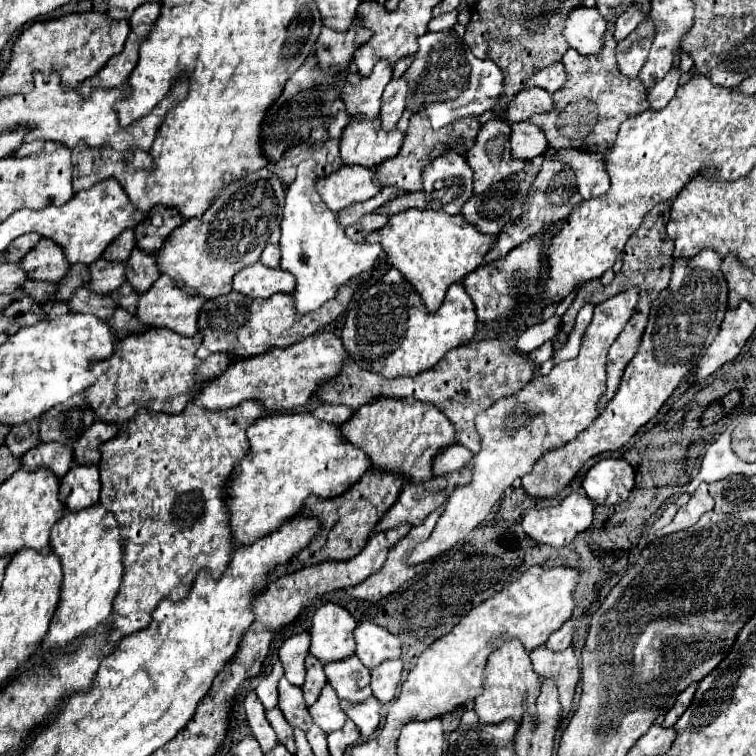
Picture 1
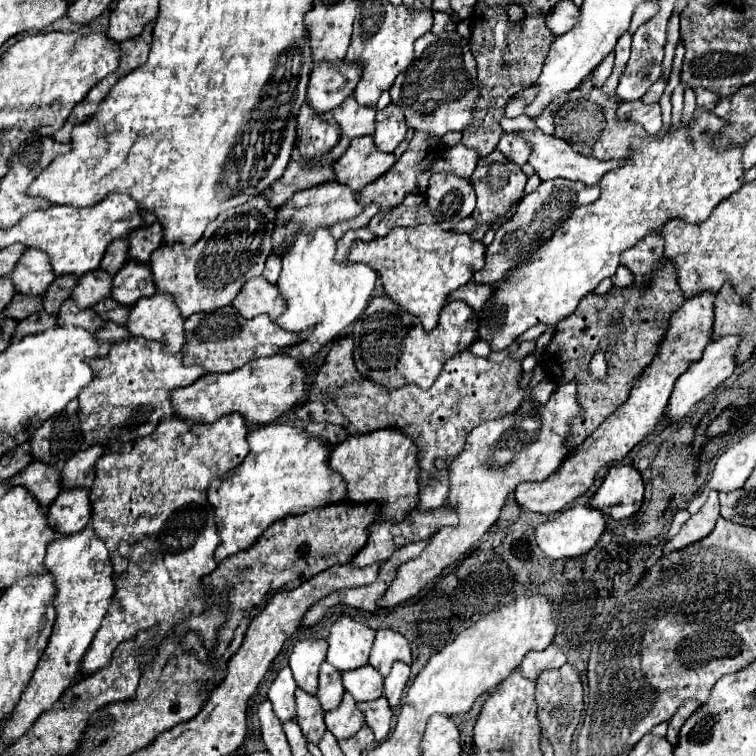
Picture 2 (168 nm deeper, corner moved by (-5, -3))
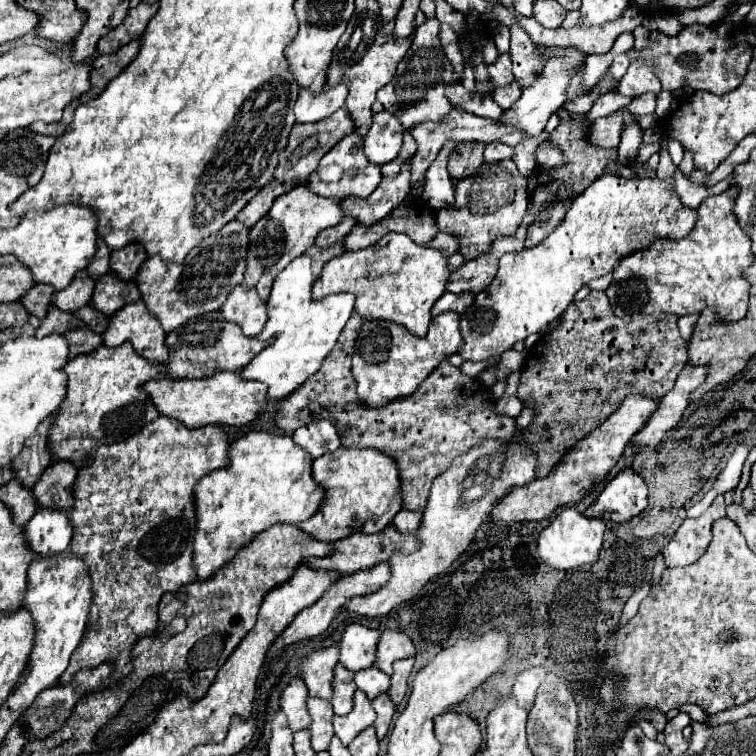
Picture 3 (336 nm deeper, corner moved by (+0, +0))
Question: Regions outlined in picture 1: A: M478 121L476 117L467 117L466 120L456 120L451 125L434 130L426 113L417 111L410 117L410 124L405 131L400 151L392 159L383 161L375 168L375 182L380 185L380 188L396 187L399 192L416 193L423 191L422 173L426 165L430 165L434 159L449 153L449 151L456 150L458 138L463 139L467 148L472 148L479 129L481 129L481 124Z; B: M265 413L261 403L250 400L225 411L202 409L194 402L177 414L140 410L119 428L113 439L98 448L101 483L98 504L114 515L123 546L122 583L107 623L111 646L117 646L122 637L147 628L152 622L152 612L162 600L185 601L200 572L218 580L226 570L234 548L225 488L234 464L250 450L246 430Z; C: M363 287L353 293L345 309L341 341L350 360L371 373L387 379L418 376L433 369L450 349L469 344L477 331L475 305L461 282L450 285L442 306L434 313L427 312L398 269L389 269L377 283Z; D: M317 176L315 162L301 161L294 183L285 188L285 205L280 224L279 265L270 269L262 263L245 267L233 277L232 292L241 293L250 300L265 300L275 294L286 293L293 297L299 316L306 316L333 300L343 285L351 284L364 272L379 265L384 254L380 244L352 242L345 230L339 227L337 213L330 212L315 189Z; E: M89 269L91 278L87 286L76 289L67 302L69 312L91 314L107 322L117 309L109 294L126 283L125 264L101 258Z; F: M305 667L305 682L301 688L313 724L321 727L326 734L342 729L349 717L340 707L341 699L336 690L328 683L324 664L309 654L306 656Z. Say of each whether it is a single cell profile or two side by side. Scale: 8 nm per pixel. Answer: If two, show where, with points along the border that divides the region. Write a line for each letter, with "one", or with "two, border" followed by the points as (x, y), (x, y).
A: one
B: one
C: one
D: two, border (277, 268), (279, 267), (283, 271), (288, 272), (293, 277), (294, 286), (291, 293)
E: two, border (86, 286), (98, 294), (108, 294)
F: two, border (327, 682), (315, 701), (309, 706)

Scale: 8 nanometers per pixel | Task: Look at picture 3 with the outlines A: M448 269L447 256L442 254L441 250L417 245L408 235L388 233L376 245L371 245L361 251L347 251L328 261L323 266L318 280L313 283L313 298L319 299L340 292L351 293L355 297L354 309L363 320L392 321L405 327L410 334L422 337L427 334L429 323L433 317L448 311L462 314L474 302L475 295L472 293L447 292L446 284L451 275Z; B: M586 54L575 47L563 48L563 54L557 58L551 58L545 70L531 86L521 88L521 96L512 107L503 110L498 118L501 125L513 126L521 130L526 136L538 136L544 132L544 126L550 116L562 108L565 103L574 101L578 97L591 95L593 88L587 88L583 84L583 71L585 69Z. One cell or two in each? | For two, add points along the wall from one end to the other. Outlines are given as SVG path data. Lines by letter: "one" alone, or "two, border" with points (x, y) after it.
A: two, border (446, 292), (433, 303), (430, 309), (432, 318)
B: two, border (584, 62), (578, 63), (572, 69), (573, 73), (565, 90), (566, 102)

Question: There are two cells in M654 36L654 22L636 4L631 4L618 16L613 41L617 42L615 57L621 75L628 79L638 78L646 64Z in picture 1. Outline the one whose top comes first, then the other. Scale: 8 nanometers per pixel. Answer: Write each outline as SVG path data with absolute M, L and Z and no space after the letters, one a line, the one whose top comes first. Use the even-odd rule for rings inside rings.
M631 4L630 8L626 9L626 11L616 19L613 41L620 42L626 39L645 17L645 14L639 6Z
M645 17L626 39L617 42L615 57L621 75L628 79L638 78L646 64L654 36L654 22Z

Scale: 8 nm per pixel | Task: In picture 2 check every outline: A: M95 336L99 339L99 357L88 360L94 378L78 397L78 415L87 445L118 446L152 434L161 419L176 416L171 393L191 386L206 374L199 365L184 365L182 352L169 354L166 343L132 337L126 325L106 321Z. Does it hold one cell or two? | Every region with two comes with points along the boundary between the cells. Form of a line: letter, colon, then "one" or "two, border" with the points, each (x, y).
A: two, border (132, 337), (118, 341), (103, 356), (99, 357)

